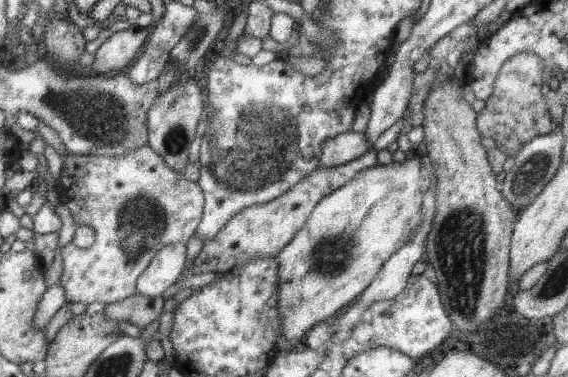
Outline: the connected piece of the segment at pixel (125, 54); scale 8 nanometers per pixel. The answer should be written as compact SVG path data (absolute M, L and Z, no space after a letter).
M132 26L114 32L96 49L91 63L98 74L120 70L138 56L140 48L148 36L145 27Z

